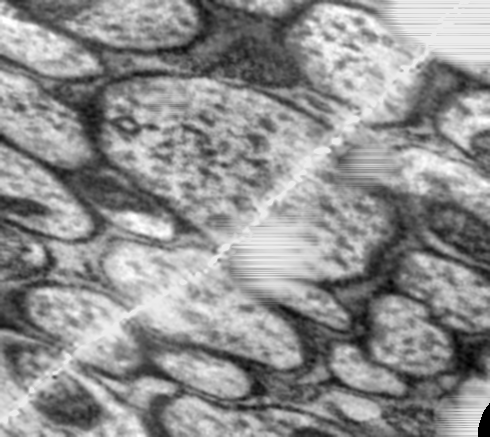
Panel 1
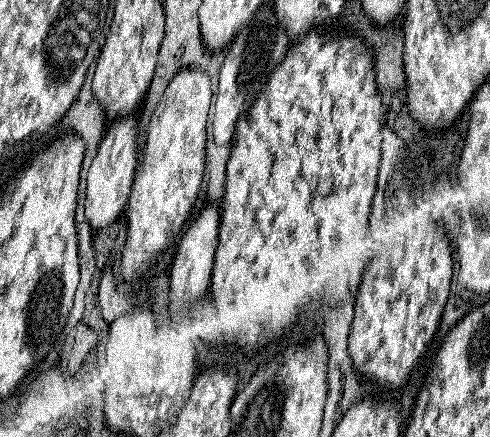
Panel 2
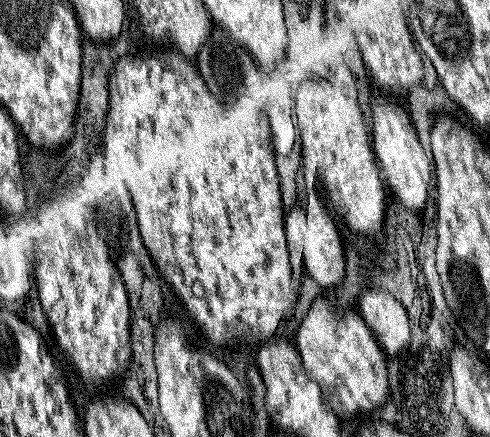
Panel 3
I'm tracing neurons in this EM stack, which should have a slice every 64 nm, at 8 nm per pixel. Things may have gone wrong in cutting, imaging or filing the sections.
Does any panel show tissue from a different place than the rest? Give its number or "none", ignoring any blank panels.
none

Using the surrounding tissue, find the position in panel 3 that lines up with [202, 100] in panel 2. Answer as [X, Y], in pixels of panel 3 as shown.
[303, 113]

